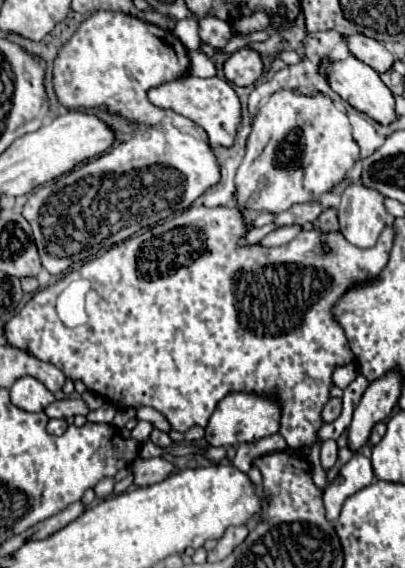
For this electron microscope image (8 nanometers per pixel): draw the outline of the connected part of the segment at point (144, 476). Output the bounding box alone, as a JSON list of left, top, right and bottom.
[134,458,174,486]

